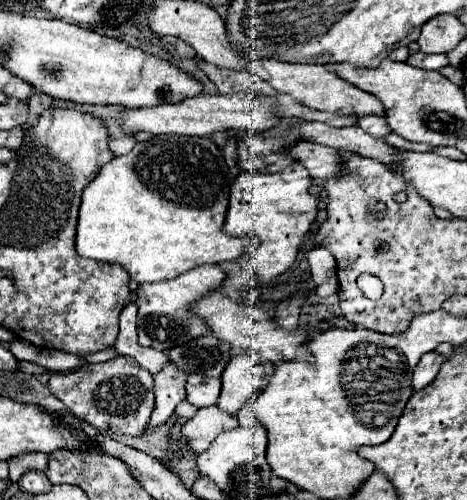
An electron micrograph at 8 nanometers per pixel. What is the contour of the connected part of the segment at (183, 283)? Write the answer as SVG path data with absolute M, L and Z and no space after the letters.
M199 266L195 270L189 270L173 280L163 280L163 282L153 282L153 284L139 284L137 288L137 306L139 306L139 344L147 348L155 348L161 352L167 352L179 344L187 344L191 338L203 336L209 328L191 312L191 304L195 300L201 300L203 296L215 292L223 280L225 272L221 266Z

